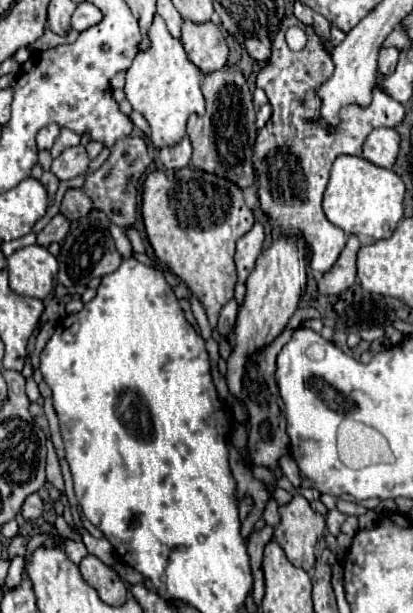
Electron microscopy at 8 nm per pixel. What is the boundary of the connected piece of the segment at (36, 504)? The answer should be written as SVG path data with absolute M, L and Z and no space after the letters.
M34 493L34 495L30 495L30 497L24 501L22 517L24 517L24 519L36 519L36 517L42 515L42 511L44 511L44 503L42 503L40 495Z

